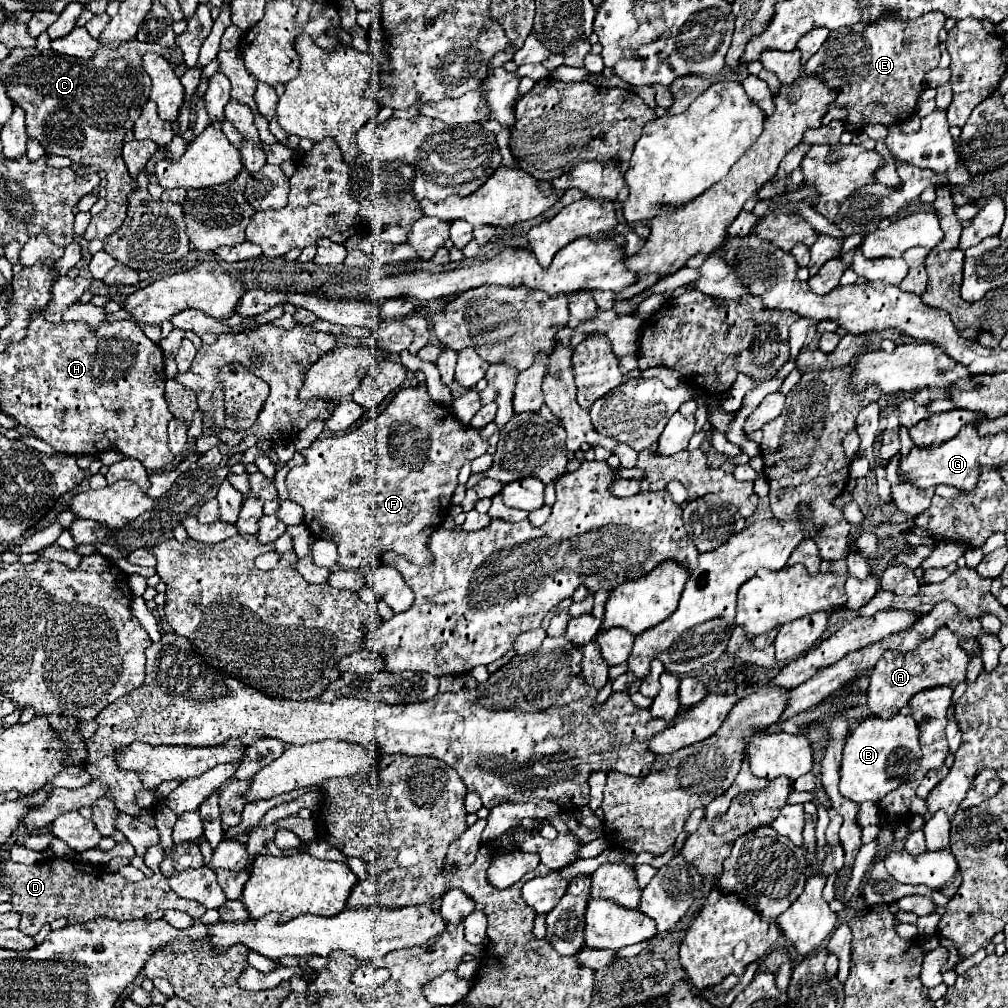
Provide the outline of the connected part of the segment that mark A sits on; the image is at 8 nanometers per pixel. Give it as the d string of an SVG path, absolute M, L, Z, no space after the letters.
M939 627L933 637L929 637L911 653L901 653L893 649L885 651L885 655L877 661L873 669L867 691L867 705L877 717L891 719L899 713L903 705L909 703L909 699L915 693L937 685L955 687L957 683L965 681L965 677L967 677L967 653L959 647L955 633L951 633L947 627Z

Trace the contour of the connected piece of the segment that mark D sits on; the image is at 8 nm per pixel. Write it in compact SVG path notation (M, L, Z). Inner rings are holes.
M61 857L47 859L39 867L7 861L3 881L13 889L11 903L13 910L21 915L19 929L29 937L33 937L43 923L53 923L59 917L65 917L69 923L85 923L105 917L115 921L133 921L145 919L161 909L176 909L189 913L193 919L199 919L207 911L201 903L175 895L161 873L155 873L139 883L131 883L123 875L111 873L103 865L87 865Z

